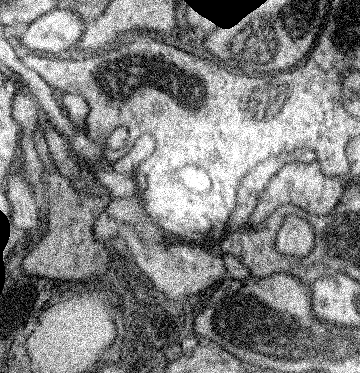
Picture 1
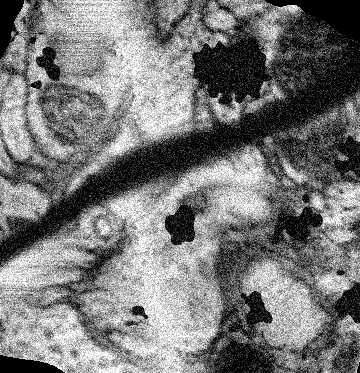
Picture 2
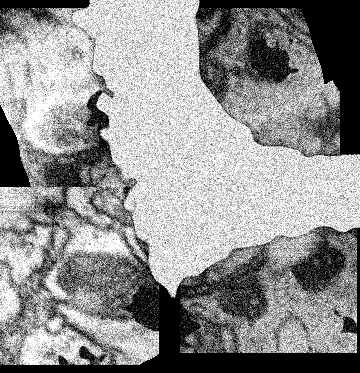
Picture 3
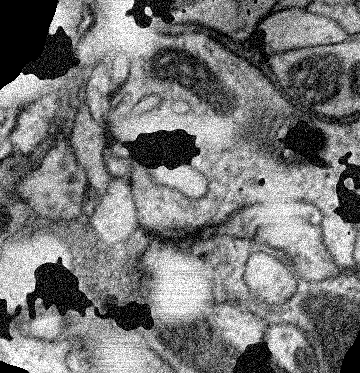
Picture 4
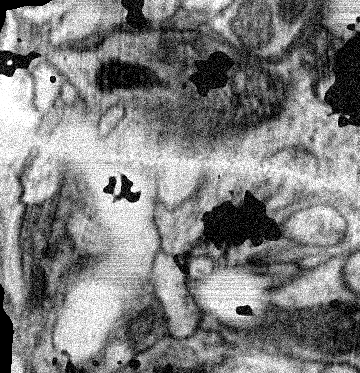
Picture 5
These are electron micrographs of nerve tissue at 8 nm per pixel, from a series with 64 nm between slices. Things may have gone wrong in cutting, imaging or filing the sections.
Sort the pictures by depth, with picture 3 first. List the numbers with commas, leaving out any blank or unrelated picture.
3, 2, 1, 4, 5

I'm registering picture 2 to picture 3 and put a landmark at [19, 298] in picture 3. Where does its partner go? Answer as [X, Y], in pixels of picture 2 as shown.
[273, 199]

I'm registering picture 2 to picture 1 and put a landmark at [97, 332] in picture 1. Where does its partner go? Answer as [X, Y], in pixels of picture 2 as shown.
[274, 276]

